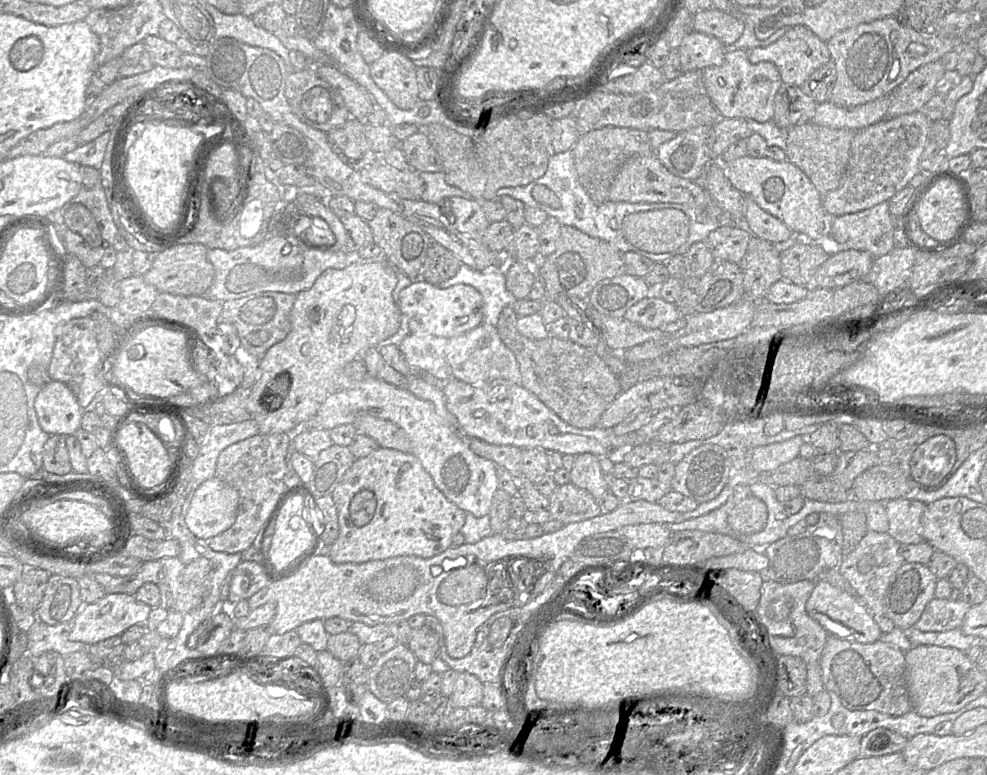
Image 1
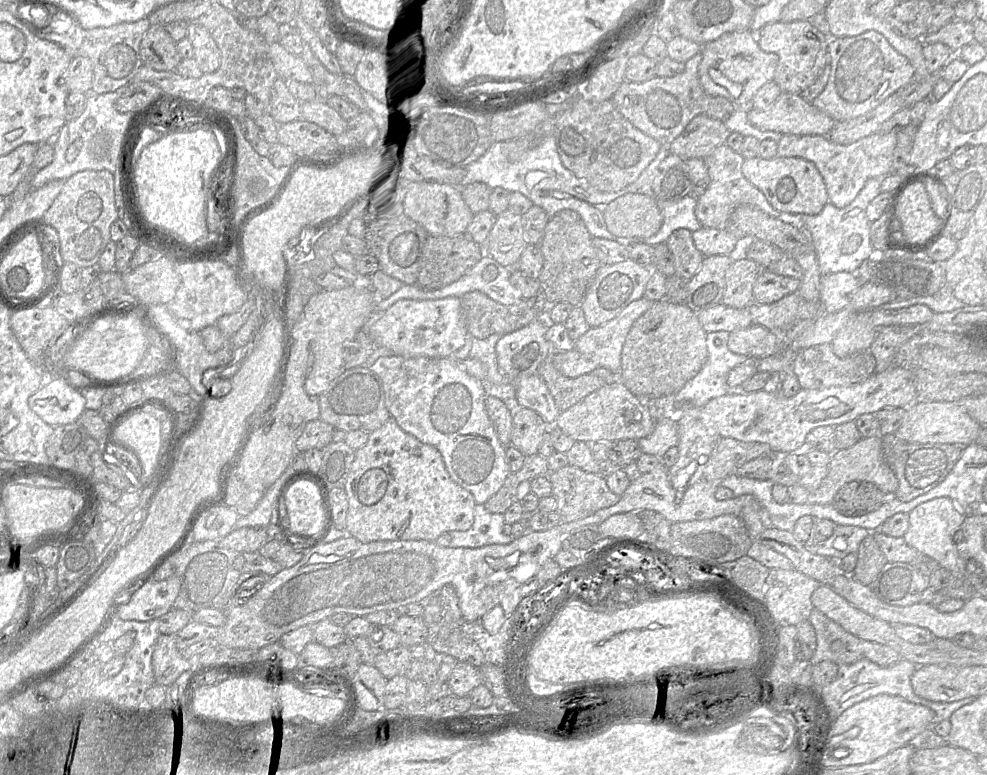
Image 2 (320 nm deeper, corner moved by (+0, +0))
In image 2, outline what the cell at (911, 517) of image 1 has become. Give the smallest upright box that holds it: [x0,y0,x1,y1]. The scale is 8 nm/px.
[904,497,967,578]

